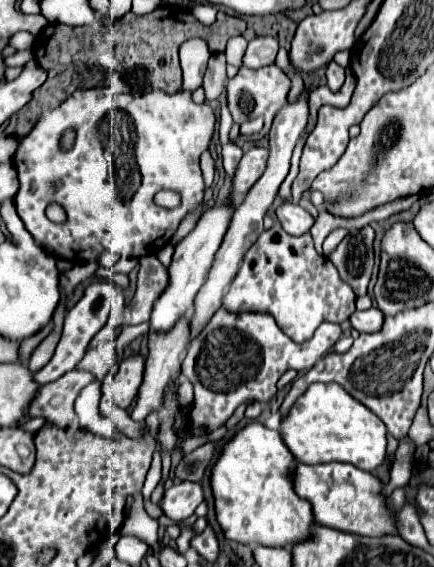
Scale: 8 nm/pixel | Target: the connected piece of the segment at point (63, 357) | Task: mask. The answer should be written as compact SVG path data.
M103 280L103 282L93 282L85 288L81 300L69 308L65 312L65 326L61 334L61 340L55 349L55 352L49 362L45 365L45 368L41 368L39 372L33 374L33 380L37 384L47 384L47 382L53 382L57 378L63 376L65 372L73 370L75 364L83 358L86 353L87 344L91 342L91 338L105 326L107 318L109 318L109 308L111 308L111 302L115 300L117 295L117 286L112 282Z

